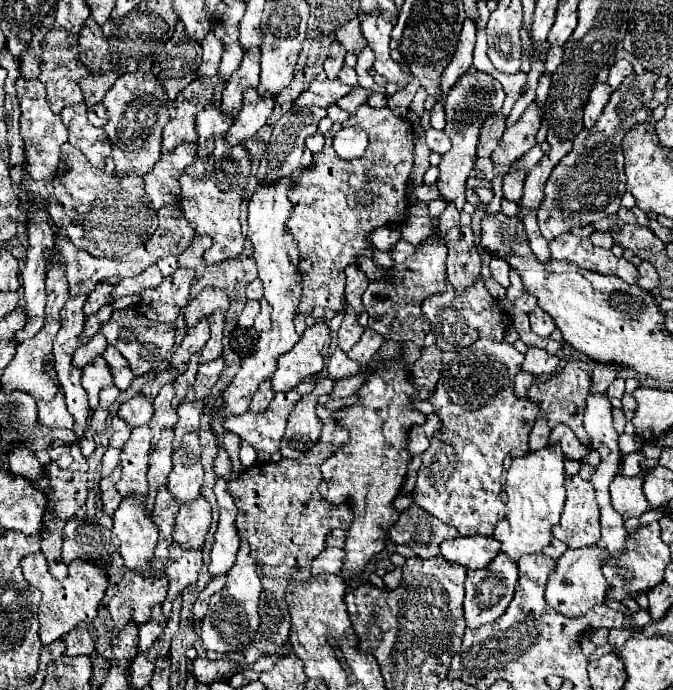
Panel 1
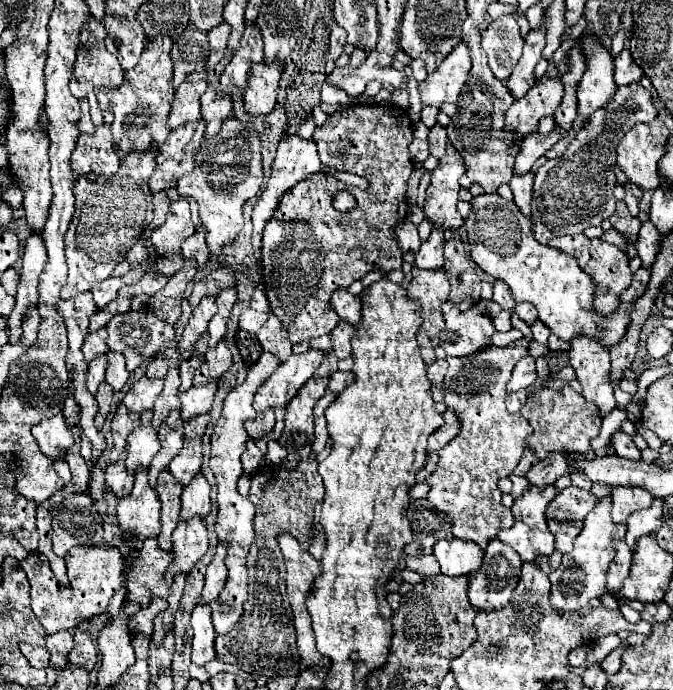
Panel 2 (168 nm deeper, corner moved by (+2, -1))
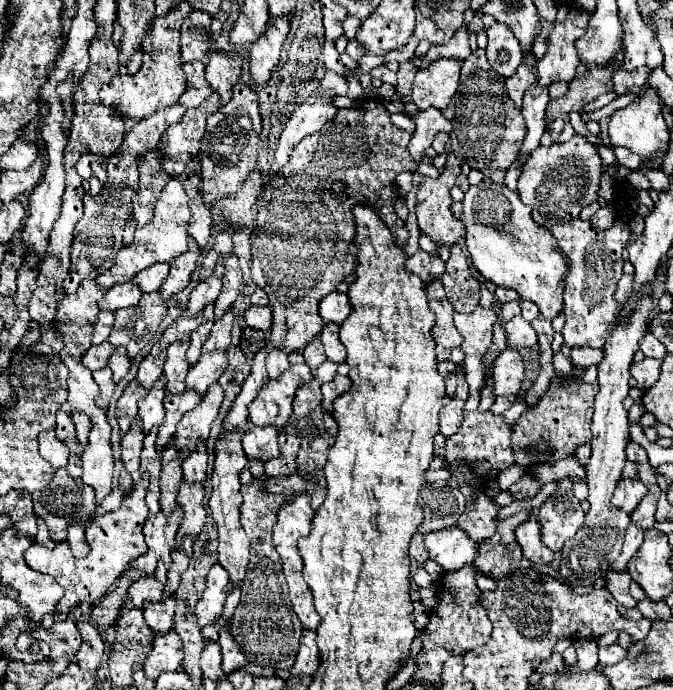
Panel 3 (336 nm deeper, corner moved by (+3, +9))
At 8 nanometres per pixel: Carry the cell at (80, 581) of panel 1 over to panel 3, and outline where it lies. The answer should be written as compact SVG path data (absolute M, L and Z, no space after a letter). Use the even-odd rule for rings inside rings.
M140 478L134 484L132 494L122 500L118 512L94 516L92 524L86 528L86 542L90 546L90 552L84 558L74 558L66 542L58 542L54 548L46 548L44 544L34 542L26 550L24 554L26 564L40 574L54 576L54 580L64 588L64 596L56 604L56 614L70 614L82 602L96 604L102 596L110 592L110 588L130 566L130 562L146 552L146 542L142 534L142 526L148 516L148 506L144 504L146 488L148 488L148 480Z

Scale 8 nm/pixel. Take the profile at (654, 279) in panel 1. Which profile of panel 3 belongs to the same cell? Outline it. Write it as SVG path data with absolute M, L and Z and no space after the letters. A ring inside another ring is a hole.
M624 274L616 290L616 300L620 300L620 304L624 304L632 296L632 286L634 286L634 274Z

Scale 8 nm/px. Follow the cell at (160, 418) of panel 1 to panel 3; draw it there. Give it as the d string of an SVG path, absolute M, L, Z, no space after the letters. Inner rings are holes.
M174 342L166 350L166 364L164 364L164 378L166 378L166 394L180 394L186 390L184 376L188 374L188 360L186 360L188 342Z

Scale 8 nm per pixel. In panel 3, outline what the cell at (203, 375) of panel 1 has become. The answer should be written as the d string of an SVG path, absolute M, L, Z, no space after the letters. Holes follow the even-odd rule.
M228 310L222 318L218 318L212 326L212 332L208 336L208 340L204 342L204 348L202 348L202 354L208 354L208 352L214 352L214 350L220 350L224 352L228 346L230 346L230 330L232 330L232 318L234 314Z

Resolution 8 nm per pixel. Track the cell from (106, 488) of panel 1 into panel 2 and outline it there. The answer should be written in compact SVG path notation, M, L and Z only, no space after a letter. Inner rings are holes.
M123 452L123 456L121 456L115 464L109 464L109 466L107 466L107 470L105 470L105 480L107 480L107 486L113 490L113 494L115 494L117 498L129 494L135 478L133 478L133 474L129 474L127 468L125 468L125 452Z

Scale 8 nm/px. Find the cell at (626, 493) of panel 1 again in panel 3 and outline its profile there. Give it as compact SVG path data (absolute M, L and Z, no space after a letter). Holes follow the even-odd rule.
M624 478L620 480L620 484L616 486L616 492L612 496L612 504L624 512L634 512L636 506L640 504L640 500L648 494L648 488L644 486L642 480L630 480Z

